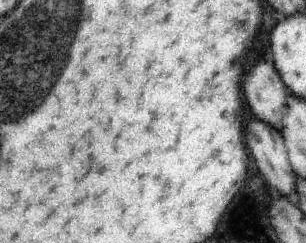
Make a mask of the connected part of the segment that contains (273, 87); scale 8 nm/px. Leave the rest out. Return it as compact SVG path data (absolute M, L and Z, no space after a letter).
M260 58L248 72L248 78L244 78L244 90L256 116L282 130L287 102L290 101L290 88L278 68L266 58Z

